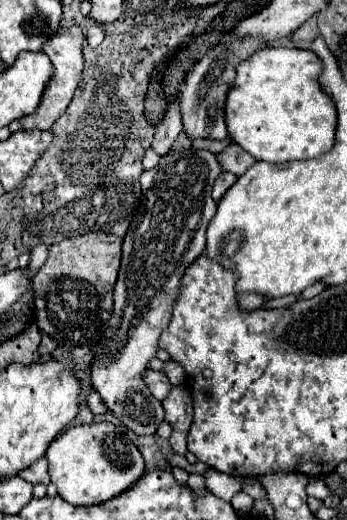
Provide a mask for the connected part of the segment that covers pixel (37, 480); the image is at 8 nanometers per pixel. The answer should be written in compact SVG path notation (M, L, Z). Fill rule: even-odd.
M39 458L37 462L33 462L29 468L25 468L19 474L23 480L31 482L31 484L49 484L49 472L47 472L47 458Z

